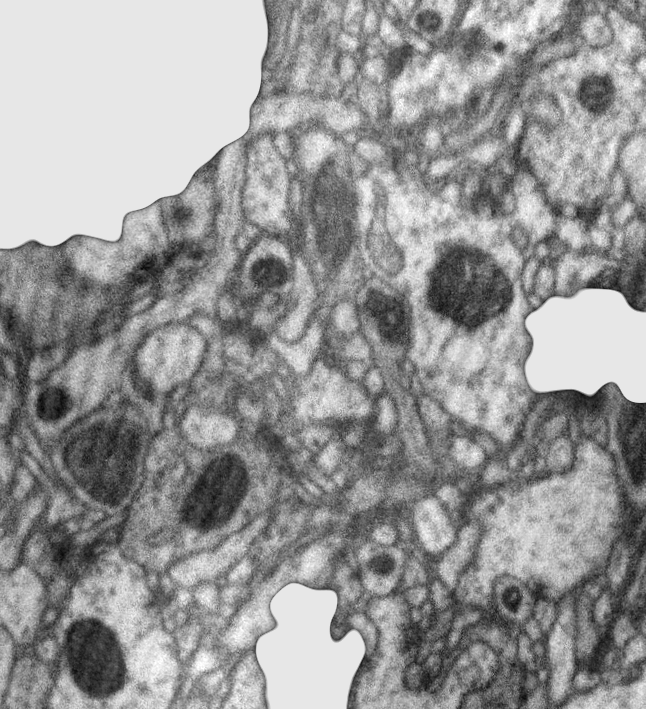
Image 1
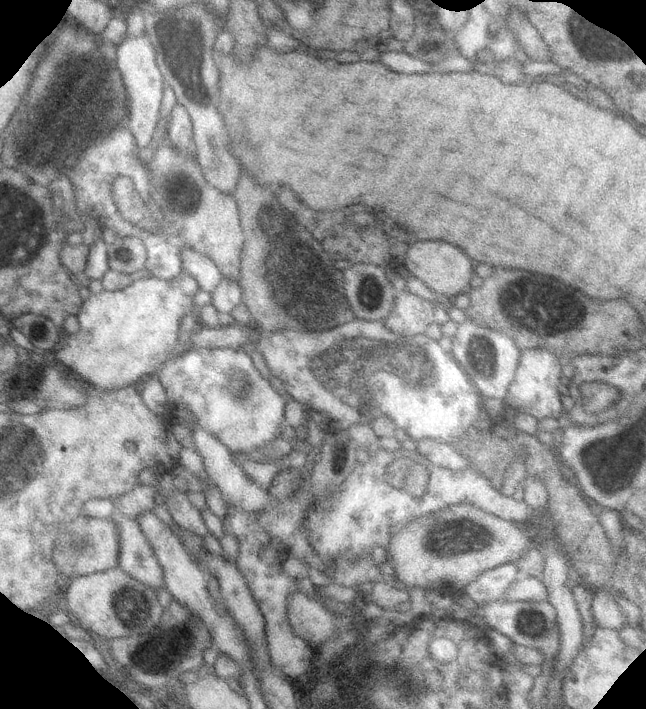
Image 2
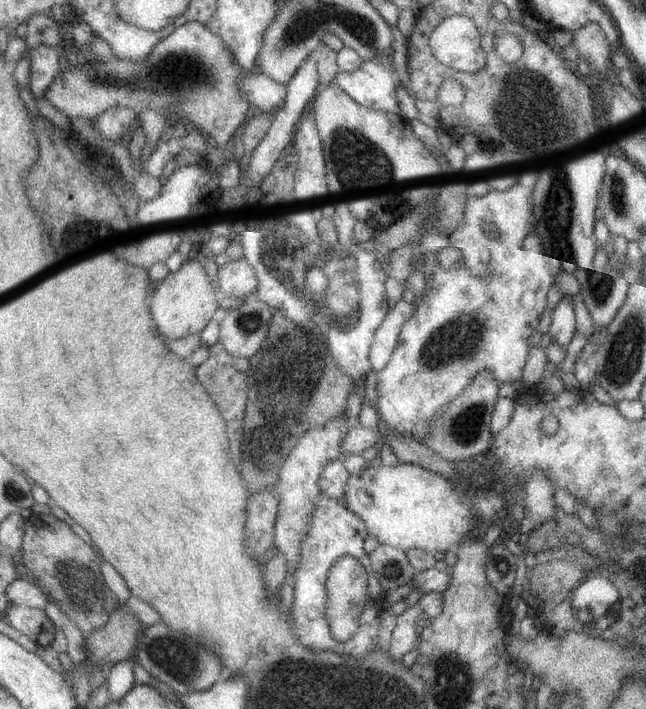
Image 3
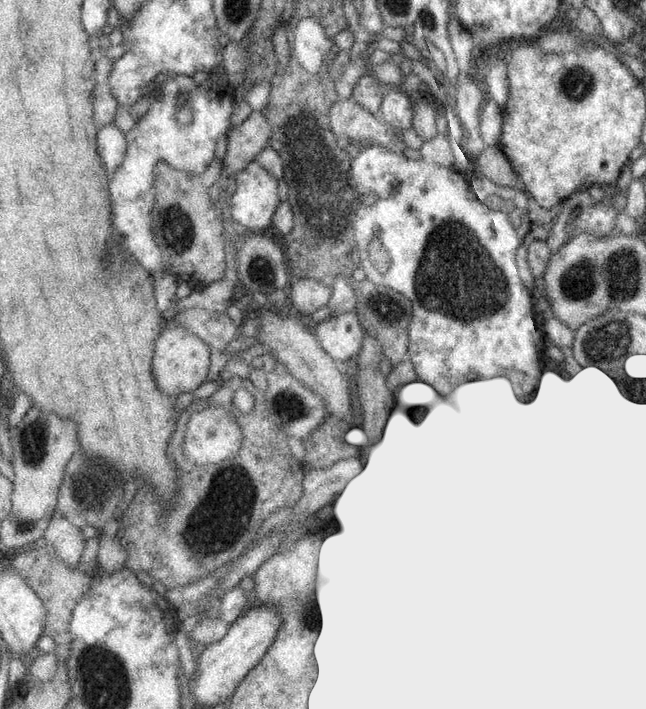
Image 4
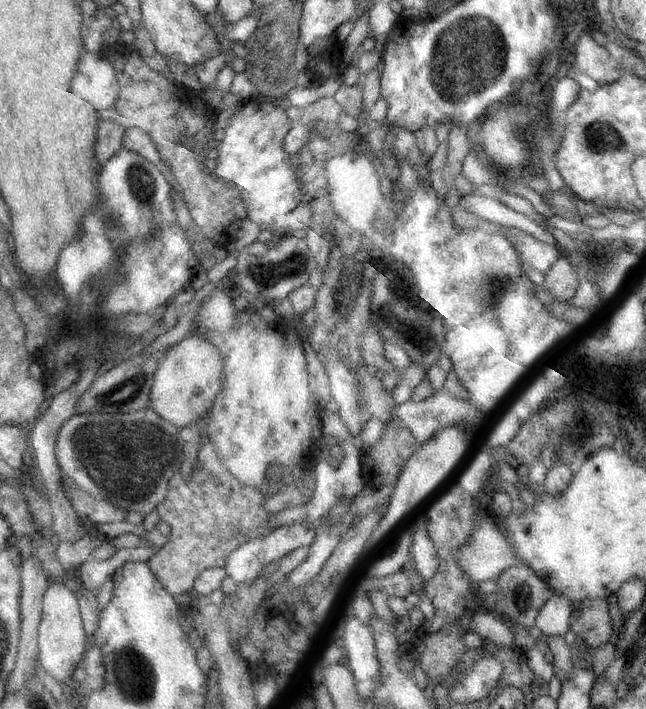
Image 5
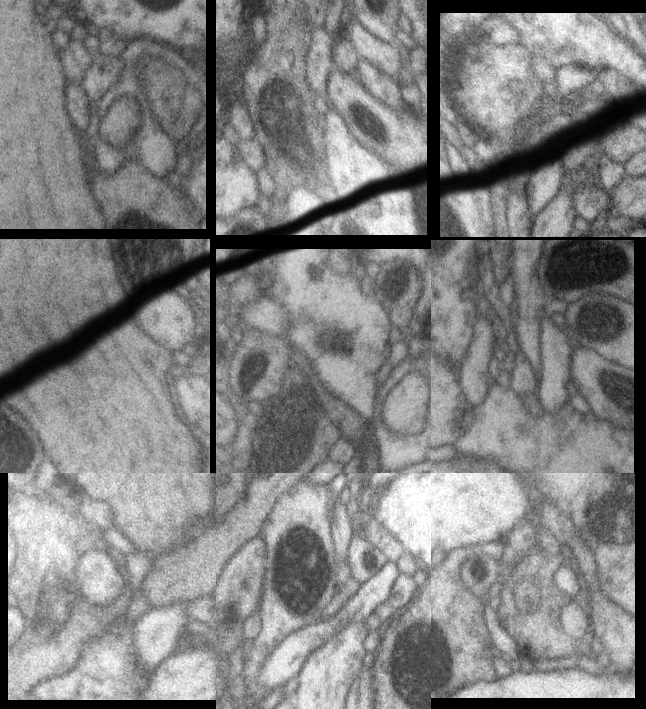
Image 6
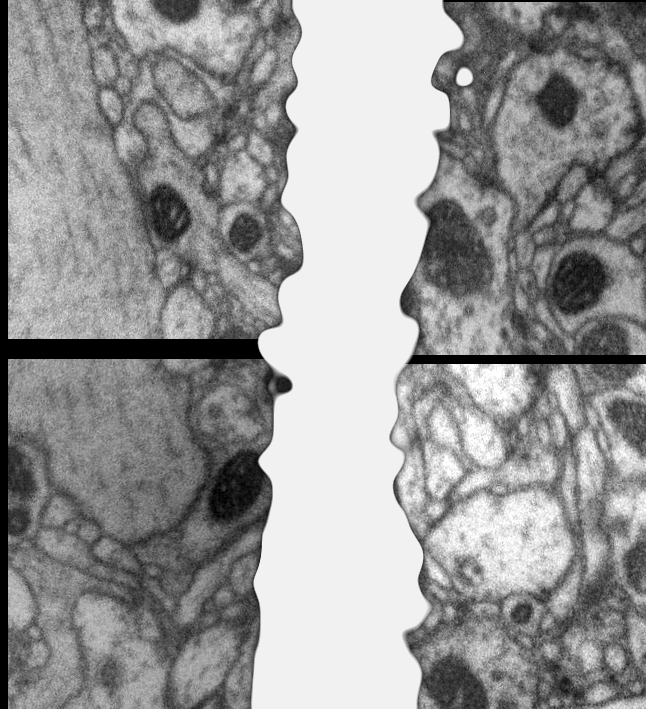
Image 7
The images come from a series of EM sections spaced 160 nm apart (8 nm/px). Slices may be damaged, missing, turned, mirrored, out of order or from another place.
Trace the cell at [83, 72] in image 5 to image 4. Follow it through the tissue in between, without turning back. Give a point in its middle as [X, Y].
[177, 32]

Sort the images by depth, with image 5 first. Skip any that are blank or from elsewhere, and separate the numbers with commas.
5, 1, 4, 7, 6, 2, 3

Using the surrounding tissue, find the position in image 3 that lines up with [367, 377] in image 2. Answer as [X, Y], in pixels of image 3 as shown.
[326, 285]

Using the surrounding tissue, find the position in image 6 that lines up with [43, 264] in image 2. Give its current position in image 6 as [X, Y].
[418, 617]

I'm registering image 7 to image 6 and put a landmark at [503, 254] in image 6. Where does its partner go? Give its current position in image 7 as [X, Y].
[518, 271]

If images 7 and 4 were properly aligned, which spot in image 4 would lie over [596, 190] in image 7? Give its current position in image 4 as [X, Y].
[602, 185]

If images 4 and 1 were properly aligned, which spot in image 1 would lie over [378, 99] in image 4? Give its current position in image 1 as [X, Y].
[378, 91]

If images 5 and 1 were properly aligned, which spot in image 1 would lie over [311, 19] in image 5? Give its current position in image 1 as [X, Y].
[307, 12]

